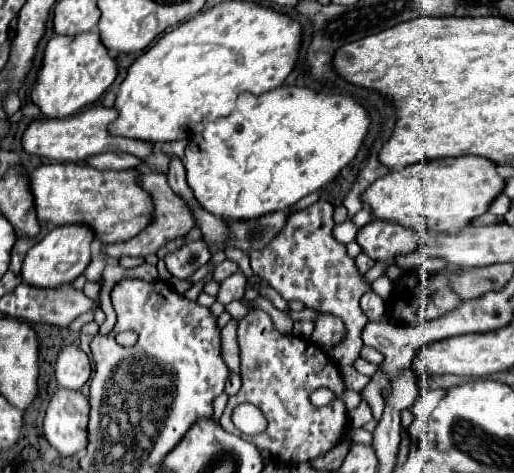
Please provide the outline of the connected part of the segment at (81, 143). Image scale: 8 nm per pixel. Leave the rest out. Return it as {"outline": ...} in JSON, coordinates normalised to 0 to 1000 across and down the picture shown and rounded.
{"outline":[[[179,222],[167,235],[156,235],[128,252],[70,252],[58,260],[58,268],[47,277],[43,307],[54,323],[74,332],[97,332],[109,340],[163,340],[175,328],[191,328],[202,319],[237,319],[257,323],[268,336],[288,336],[300,323],[296,302],[268,302],[268,294],[230,294],[218,290],[206,277],[206,264],[214,264],[226,252],[222,226],[202,222]]]}

